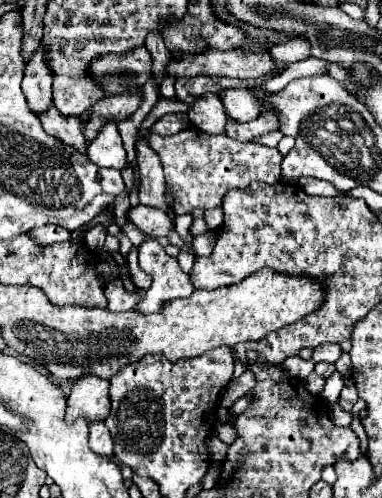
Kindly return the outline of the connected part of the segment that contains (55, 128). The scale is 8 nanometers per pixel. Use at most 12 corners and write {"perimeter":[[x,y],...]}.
{"perimeter":[[54,104],[38,114],[42,128],[86,152],[78,116],[62,116]]}

